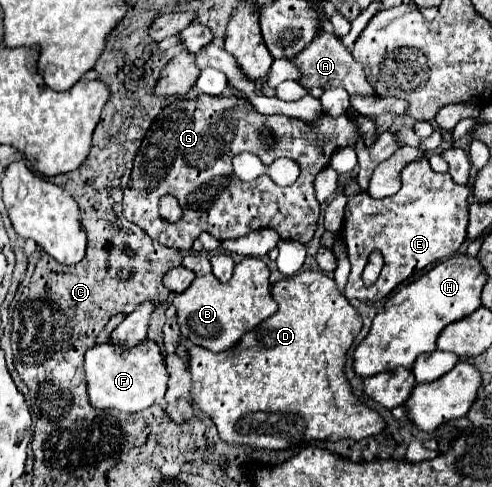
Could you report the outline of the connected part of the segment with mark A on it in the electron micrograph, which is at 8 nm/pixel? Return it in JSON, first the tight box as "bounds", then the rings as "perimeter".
{"bounds":[295,31,375,95],"perimeter":[[[319,31],[319,35],[313,39],[313,43],[309,47],[305,47],[295,57],[295,63],[303,73],[301,83],[307,89],[313,89],[313,87],[321,87],[321,89],[343,87],[349,95],[375,95],[375,89],[371,87],[371,83],[365,77],[363,65],[353,59],[353,55],[341,45],[341,41],[331,31]]]}

